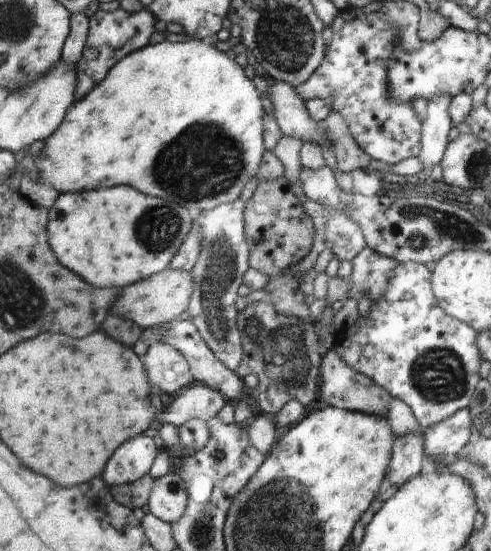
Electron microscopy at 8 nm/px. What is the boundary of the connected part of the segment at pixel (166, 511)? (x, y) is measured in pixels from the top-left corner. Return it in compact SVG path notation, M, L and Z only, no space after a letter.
M169 473L155 479L148 497L149 511L168 524L174 524L185 511L188 500L186 483L179 474Z

